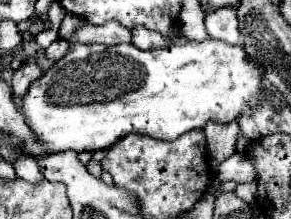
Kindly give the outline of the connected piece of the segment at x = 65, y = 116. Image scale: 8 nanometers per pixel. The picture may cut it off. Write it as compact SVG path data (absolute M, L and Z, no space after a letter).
M182 40L168 48L138 50L134 44L70 44L68 54L60 58L40 80L30 84L22 100L22 112L28 126L38 136L36 142L24 142L22 150L40 156L48 152L76 150L96 152L110 148L116 140L136 132L156 140L176 140L190 130L204 130L208 122L228 124L250 114L262 100L264 68L248 58L244 46L232 46L220 40L190 42Z

